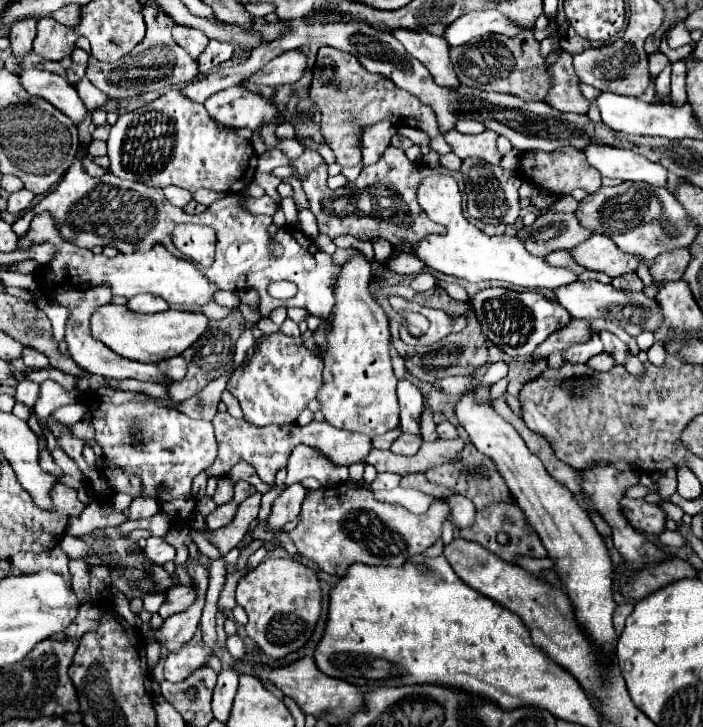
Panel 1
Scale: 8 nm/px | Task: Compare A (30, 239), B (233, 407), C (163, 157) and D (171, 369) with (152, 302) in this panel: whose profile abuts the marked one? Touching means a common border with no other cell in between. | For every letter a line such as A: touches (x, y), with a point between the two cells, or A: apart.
A: touches (152, 295)
B: apart
C: apart
D: apart

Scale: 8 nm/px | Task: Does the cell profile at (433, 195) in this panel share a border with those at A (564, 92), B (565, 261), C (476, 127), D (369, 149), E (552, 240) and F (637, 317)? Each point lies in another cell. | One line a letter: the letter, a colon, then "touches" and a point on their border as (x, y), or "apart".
A: apart
B: touches (560, 267)
C: apart
D: apart
E: touches (526, 249)
F: touches (565, 285)

